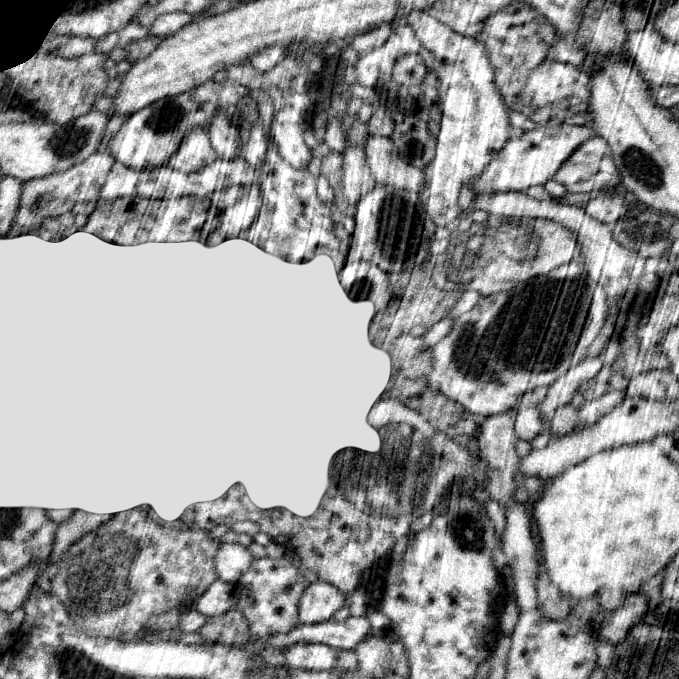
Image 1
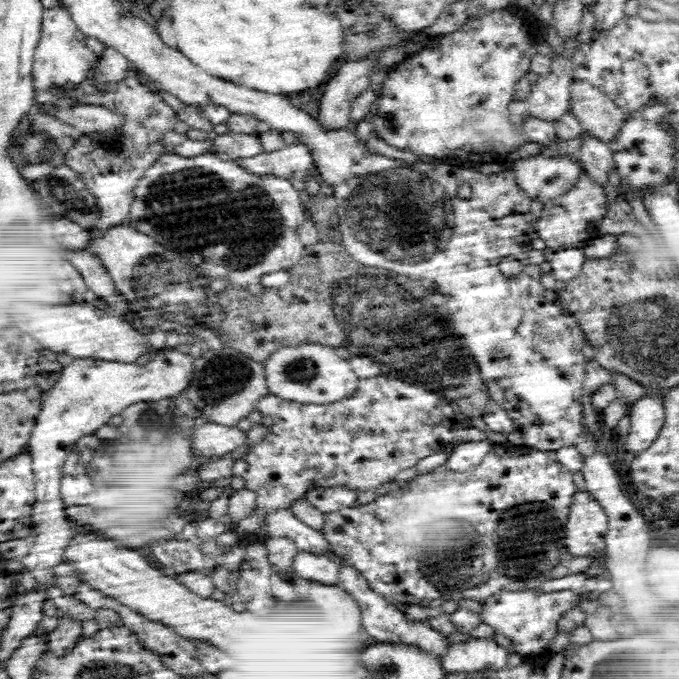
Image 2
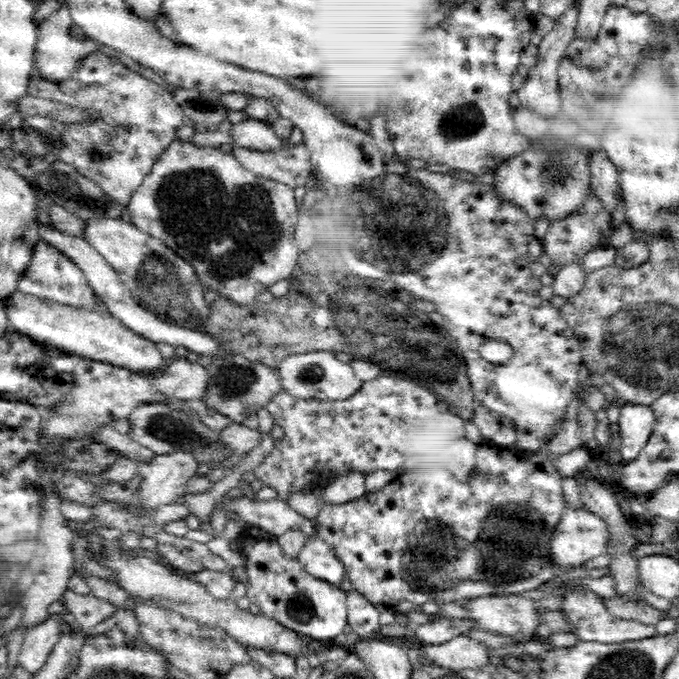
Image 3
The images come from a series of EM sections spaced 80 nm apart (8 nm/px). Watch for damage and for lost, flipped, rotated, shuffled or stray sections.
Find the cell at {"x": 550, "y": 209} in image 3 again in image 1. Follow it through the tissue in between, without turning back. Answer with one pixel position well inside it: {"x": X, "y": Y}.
{"x": 321, "y": 600}

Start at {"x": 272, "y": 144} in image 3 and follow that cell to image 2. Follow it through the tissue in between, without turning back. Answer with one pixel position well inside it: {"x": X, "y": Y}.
{"x": 240, "y": 146}

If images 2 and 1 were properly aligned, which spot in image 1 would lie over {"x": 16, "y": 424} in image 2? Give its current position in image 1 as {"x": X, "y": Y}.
{"x": 500, "y": 53}

